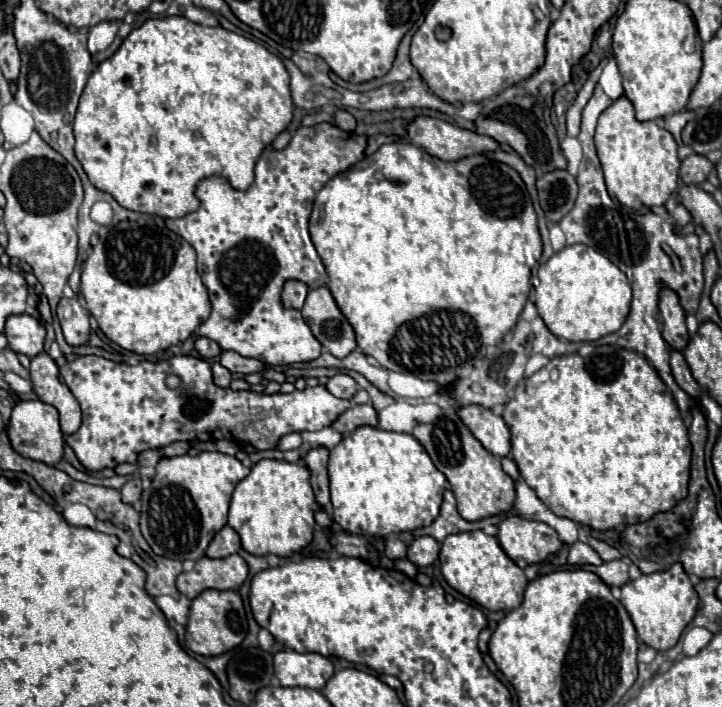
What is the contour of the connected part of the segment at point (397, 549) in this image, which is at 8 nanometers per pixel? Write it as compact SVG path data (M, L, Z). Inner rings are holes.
M394 536L386 538L386 556L388 556L390 560L404 558L404 556L406 556L406 546L404 546L404 542L402 542L400 538L394 538Z

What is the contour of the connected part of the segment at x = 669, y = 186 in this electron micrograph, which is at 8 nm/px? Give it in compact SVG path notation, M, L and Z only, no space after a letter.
M618 98L602 112L596 128L596 152L604 170L608 194L632 208L650 212L654 206L664 206L678 190L678 146L672 134L656 122L638 122L628 98Z

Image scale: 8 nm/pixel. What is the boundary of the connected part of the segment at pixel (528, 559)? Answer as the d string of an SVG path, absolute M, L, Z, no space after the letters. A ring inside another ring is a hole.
M508 516L498 524L498 542L520 568L540 564L562 548L562 540L554 528L518 516Z

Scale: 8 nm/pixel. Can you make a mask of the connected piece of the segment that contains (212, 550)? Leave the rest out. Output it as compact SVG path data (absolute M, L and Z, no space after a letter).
M224 526L214 536L214 540L210 542L210 546L206 550L206 556L208 558L226 558L226 556L238 554L238 552L240 552L240 538L238 538L238 534L230 526Z

